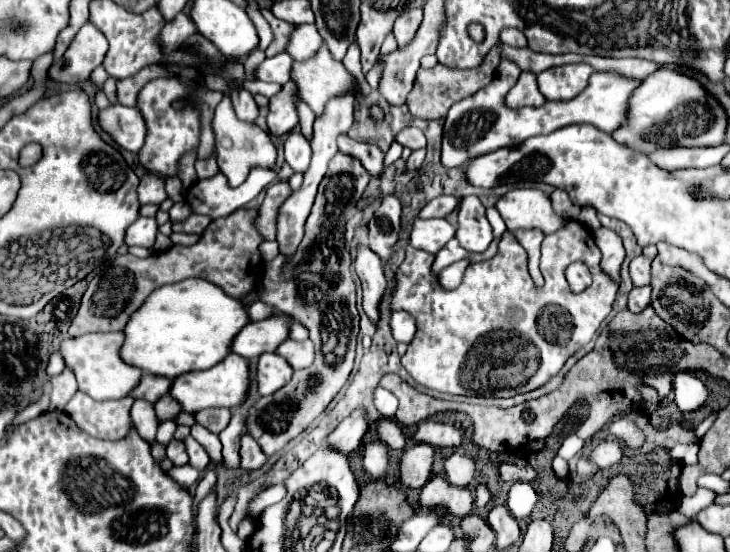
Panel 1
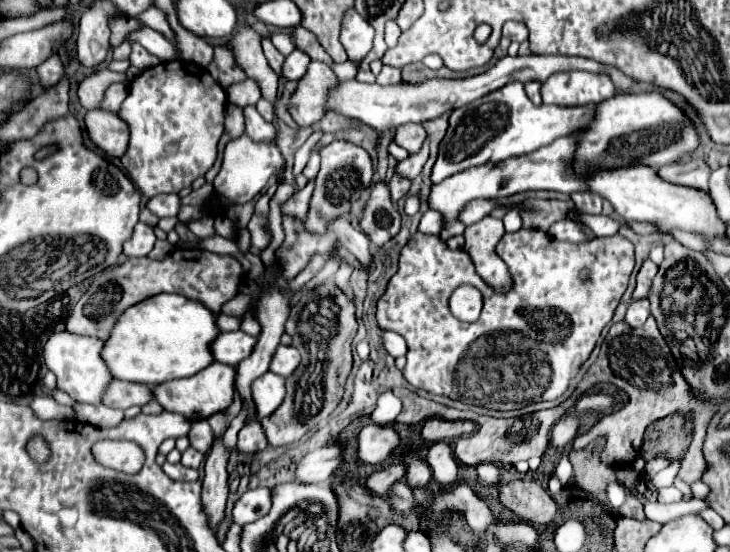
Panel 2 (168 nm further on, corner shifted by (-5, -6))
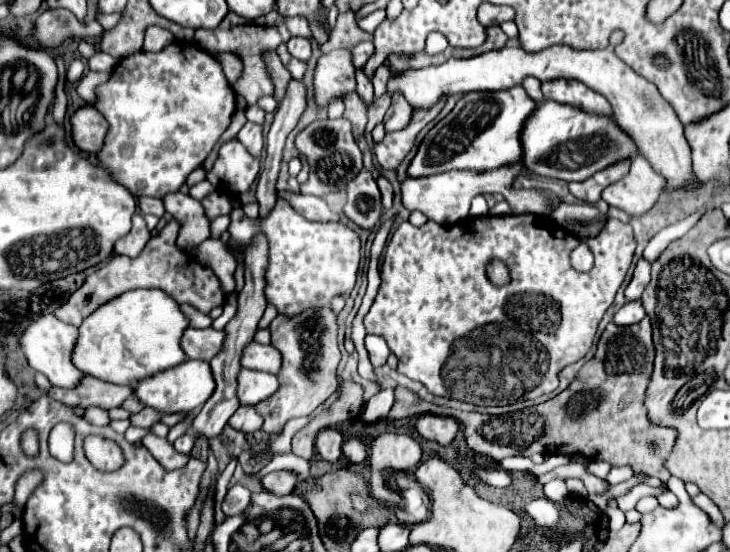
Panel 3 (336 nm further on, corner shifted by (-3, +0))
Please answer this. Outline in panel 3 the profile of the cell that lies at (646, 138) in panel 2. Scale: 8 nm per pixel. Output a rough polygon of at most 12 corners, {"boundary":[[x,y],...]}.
{"boundary":[[537,103],[523,169],[585,181],[635,155],[615,121]]}

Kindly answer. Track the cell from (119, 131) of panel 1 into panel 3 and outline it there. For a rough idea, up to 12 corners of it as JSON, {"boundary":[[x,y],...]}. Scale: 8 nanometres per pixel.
{"boundary":[[93,105],[71,115],[73,143],[95,153],[103,145],[107,121]]}

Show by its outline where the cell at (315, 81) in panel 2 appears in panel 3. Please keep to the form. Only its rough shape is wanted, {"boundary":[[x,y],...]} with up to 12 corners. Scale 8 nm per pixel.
{"boundary":[[335,49],[315,69],[315,99],[329,105],[355,89],[351,51]]}

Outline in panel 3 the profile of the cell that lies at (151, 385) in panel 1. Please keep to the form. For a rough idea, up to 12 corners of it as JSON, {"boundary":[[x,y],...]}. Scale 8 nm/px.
{"boundary":[[83,377],[71,389],[51,387],[49,397],[71,407],[113,409],[131,387]]}

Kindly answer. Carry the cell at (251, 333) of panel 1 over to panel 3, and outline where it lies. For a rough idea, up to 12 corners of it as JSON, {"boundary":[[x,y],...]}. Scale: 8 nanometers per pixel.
{"boundary":[[185,329],[187,359],[211,361],[223,345],[223,331]]}

